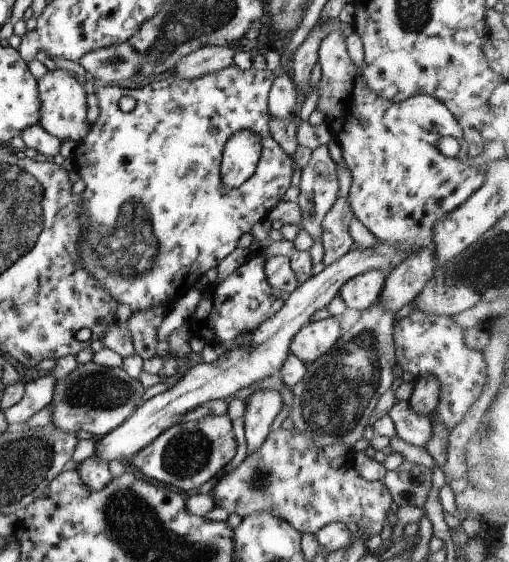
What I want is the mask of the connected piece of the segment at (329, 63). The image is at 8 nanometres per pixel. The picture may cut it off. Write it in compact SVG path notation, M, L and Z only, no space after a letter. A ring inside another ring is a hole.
M331 31L319 42L317 62L321 79L316 84L317 104L314 109L323 113L329 138L339 145L342 161L351 173L351 186L346 195L349 207L359 223L381 243L395 243L401 251L408 252L429 246L433 239L433 225L483 185L488 161L473 167L467 160L442 155L437 149L441 137L453 137L458 142L462 139L461 127L445 105L425 93L407 96L399 103L373 95L363 85L359 66L351 63L345 49L345 39L341 31Z

